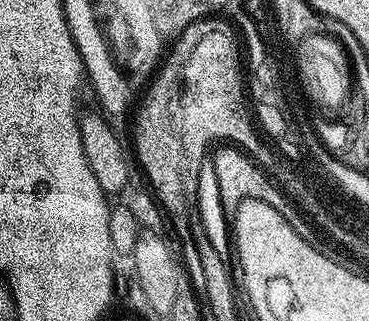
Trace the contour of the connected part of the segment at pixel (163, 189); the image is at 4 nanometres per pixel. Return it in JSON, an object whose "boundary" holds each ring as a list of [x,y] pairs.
{"boundary":[[[209,20],[189,23],[187,28],[183,28],[181,35],[168,47],[163,61],[135,106],[137,115],[133,118],[133,150],[137,153],[137,162],[141,165],[146,180],[149,181],[148,189],[162,211],[167,208],[185,210],[185,206],[181,206],[181,178],[177,178],[177,142],[173,142],[173,134],[169,134],[169,122],[165,122],[165,106],[178,93],[182,85],[181,68],[191,55],[197,38],[201,38],[205,30],[209,30]]]}

